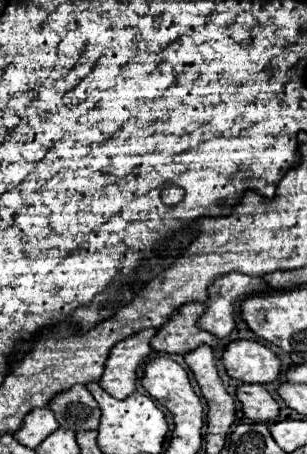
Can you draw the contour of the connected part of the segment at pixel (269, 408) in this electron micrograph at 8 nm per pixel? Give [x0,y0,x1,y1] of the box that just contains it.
[236,384,280,422]

